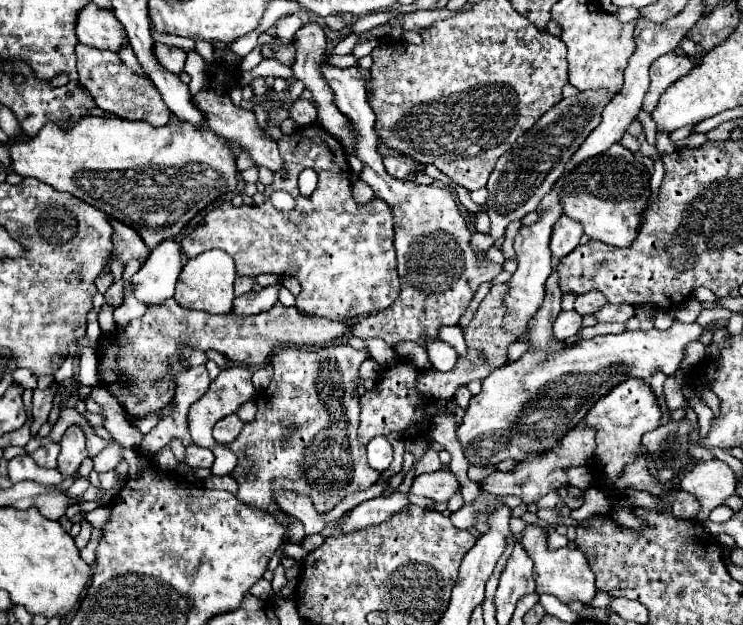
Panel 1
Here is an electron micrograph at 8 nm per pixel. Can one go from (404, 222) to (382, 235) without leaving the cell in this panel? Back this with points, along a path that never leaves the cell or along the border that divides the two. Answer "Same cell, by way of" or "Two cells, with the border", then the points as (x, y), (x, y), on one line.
Two cells, with the border (369, 314), (389, 308), (400, 294), (400, 276), (398, 275), (396, 249), (394, 249), (393, 215), (386, 202), (374, 197)

